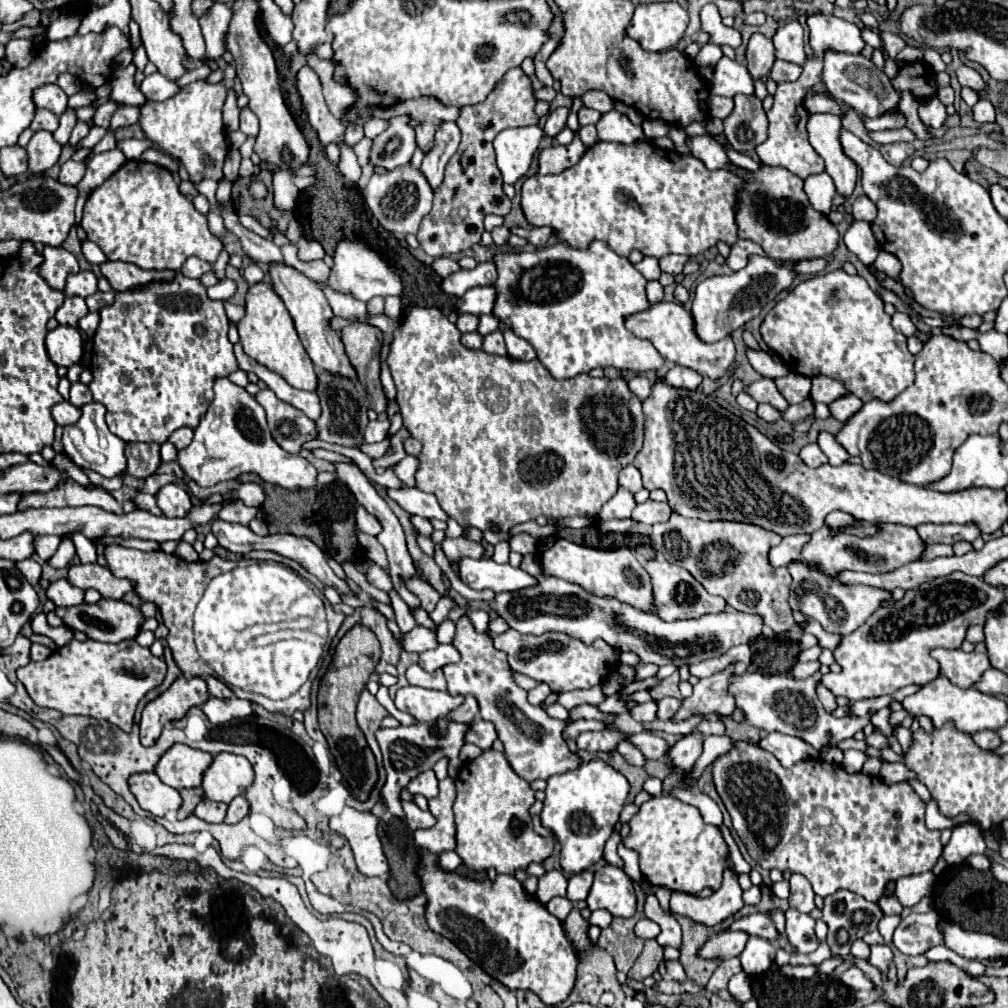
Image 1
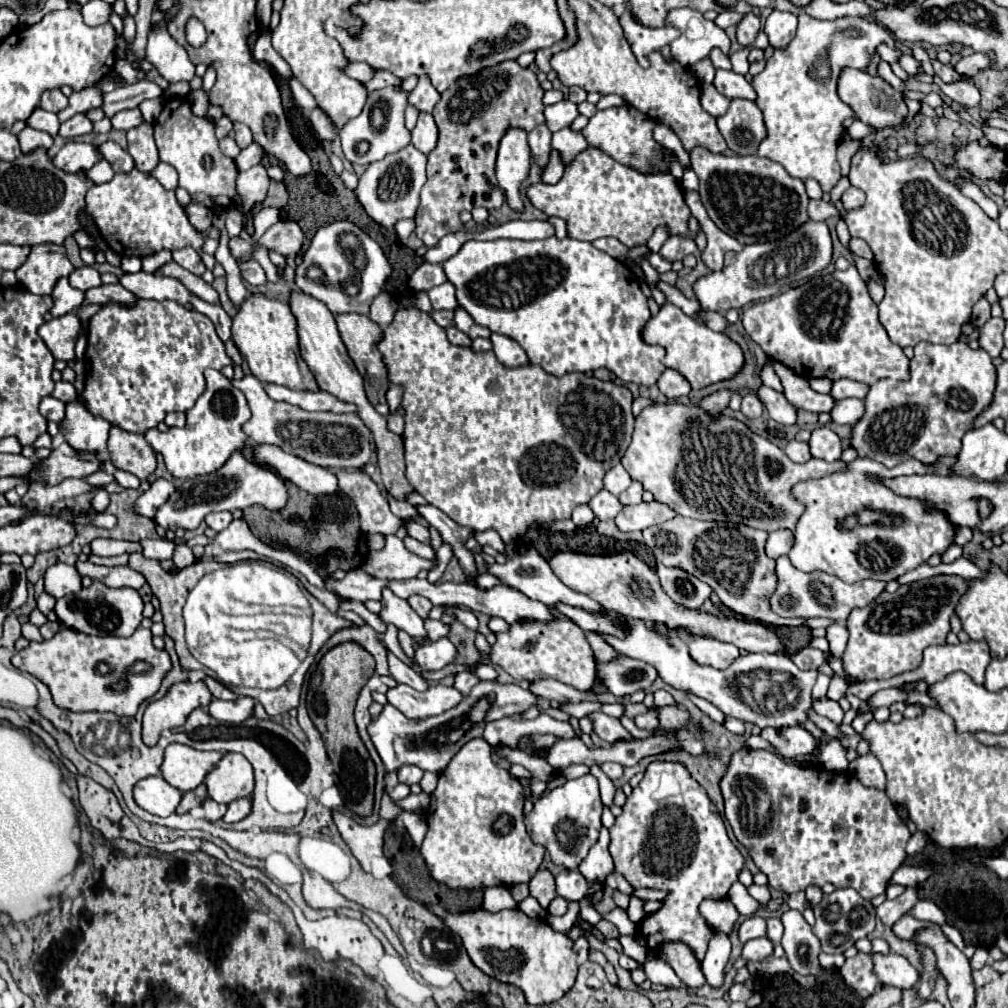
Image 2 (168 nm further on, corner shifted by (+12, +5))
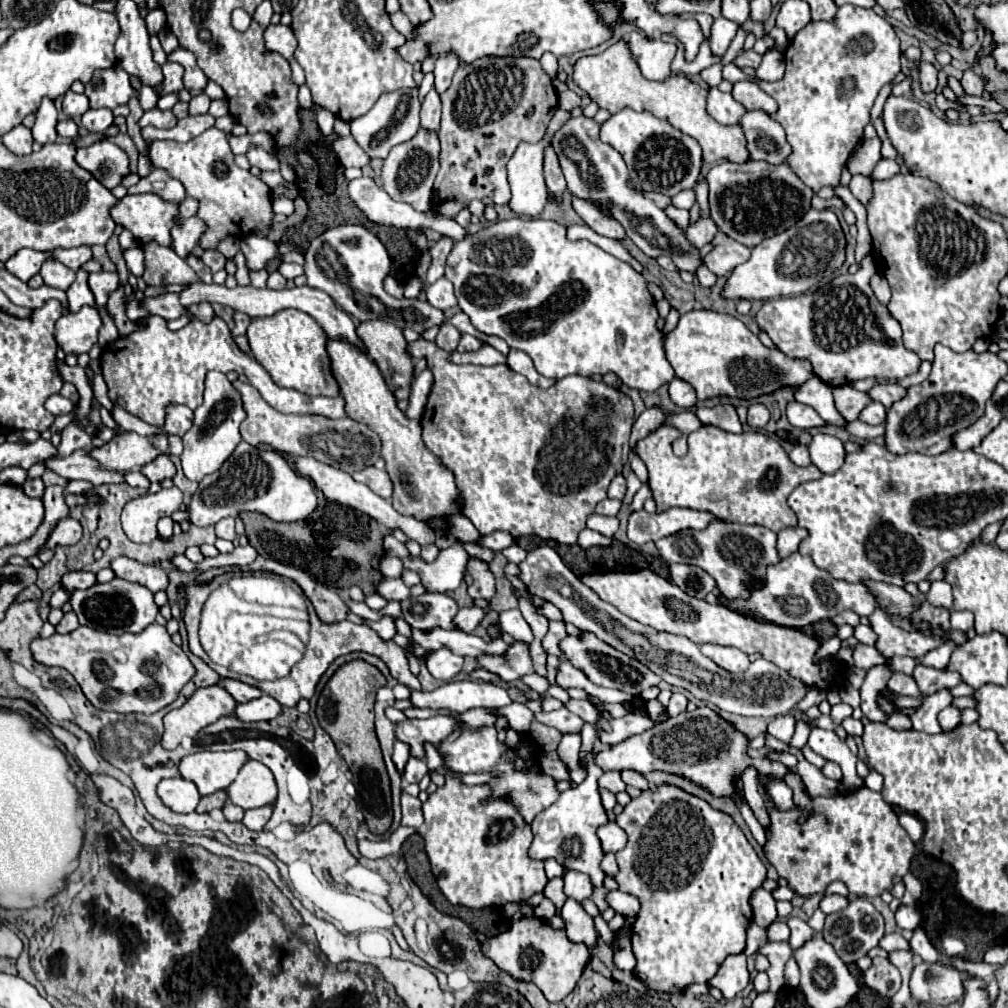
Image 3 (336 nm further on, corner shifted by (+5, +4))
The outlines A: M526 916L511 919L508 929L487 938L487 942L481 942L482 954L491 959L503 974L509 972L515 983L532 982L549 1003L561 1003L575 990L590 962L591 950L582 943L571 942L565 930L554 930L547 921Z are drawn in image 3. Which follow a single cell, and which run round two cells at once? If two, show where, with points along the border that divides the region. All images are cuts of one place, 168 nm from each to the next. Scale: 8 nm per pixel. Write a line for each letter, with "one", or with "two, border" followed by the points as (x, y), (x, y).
A: one

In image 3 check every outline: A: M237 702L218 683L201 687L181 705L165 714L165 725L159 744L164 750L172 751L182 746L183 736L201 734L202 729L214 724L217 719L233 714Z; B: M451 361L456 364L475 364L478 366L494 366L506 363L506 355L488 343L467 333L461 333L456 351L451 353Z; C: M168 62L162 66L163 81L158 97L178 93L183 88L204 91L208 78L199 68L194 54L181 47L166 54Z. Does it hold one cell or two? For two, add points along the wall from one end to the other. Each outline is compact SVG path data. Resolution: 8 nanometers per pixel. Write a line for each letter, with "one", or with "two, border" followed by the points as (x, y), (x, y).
A: one
B: two, border (482, 343), (477, 349), (471, 351), (456, 351)
C: two, border (168, 61), (176, 62), (182, 67), (181, 81), (184, 87)

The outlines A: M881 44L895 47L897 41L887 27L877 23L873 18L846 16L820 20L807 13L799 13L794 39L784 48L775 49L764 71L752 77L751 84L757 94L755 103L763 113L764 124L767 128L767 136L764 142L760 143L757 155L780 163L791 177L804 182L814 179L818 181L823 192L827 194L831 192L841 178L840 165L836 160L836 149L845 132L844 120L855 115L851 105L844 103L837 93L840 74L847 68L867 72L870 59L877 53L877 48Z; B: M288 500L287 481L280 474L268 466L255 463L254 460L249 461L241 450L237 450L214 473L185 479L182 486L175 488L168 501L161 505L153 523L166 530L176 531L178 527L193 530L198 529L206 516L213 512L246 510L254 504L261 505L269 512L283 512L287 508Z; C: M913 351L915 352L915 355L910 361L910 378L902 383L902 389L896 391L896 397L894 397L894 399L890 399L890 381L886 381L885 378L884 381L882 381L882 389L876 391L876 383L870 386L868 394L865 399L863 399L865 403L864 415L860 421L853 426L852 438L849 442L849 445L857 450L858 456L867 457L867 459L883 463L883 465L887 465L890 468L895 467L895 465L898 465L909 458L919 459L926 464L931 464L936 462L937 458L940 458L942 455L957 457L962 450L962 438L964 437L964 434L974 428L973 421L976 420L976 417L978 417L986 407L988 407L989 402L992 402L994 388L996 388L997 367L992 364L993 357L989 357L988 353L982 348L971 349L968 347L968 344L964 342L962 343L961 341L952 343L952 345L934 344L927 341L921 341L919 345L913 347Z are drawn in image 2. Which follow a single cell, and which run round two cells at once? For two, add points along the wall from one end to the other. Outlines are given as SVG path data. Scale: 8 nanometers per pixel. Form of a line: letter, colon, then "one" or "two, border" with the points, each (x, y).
A: one
B: one
C: one

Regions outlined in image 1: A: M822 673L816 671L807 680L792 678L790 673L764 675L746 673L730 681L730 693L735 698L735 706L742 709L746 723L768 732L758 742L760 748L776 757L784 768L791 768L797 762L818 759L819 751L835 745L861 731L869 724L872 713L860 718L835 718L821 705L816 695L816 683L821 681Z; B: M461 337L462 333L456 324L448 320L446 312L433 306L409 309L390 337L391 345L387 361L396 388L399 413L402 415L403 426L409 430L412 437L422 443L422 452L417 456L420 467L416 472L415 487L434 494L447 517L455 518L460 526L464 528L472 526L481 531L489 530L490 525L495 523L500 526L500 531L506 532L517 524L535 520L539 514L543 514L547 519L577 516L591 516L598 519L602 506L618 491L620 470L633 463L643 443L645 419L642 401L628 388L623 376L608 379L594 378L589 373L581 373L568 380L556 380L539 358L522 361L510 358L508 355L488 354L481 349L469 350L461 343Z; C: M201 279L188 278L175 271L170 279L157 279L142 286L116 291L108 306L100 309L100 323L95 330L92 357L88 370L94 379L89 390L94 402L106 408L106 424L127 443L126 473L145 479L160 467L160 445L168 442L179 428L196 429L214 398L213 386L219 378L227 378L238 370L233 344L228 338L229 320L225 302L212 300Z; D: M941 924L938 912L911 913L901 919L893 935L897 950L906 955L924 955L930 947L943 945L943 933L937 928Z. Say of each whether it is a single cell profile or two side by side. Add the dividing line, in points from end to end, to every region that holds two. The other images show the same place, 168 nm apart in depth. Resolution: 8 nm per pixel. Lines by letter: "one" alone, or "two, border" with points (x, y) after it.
A: two, border (768, 733), (770, 731), (780, 731), (795, 735), (818, 751)
B: one
C: two, border (127, 443), (131, 441), (144, 441), (154, 442), (159, 445)
D: one

